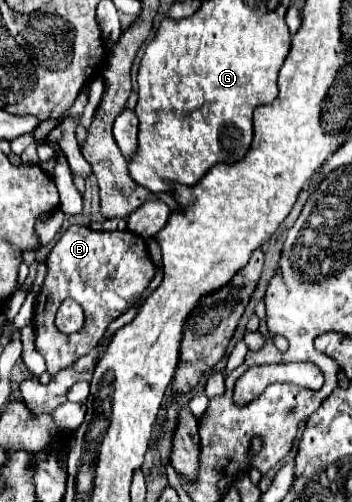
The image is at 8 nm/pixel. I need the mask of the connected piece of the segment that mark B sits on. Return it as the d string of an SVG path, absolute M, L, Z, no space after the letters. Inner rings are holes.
M83 224L67 228L47 256L47 276L45 276L41 292L35 300L35 314L33 314L35 348L45 358L49 374L55 376L59 370L75 364L83 354L91 352L99 344L99 340L103 338L107 326L137 302L139 294L143 294L143 290L153 280L153 276L155 276L155 264L151 262L151 258L147 254L145 240L139 238L137 234L133 234L129 230L123 230L123 232L119 232L119 230L115 230L115 232L111 232L111 230L91 230L89 226L83 226ZM65 298L73 298L75 302L79 302L83 312L85 312L85 326L79 332L69 334L69 336L61 334L55 328L55 312Z

